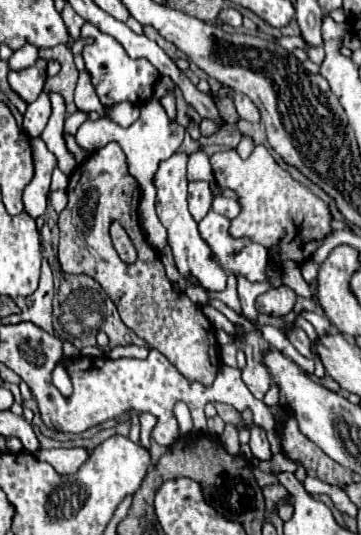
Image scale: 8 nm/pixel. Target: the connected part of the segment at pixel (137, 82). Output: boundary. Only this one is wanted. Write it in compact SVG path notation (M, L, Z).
M84 23L82 37L94 37L94 43L86 45L82 55L86 61L86 71L90 75L90 81L96 89L96 95L106 109L110 109L122 101L130 101L132 105L140 107L154 95L154 87L160 79L160 73L148 59L130 59L128 53L124 51L124 47L114 37L102 33L92 23Z

